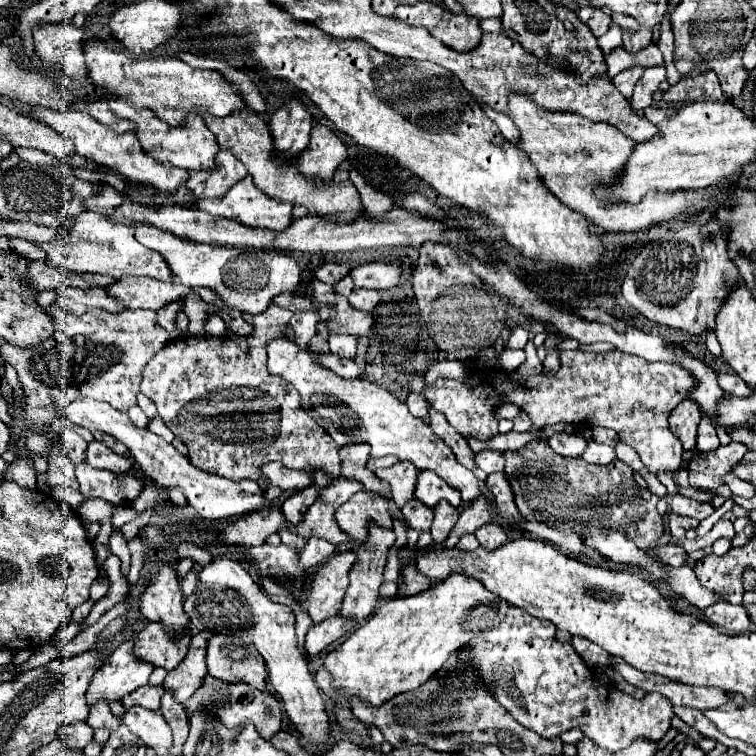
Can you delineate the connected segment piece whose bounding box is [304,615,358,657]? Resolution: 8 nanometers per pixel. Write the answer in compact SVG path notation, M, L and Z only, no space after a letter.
M328 617L326 621L314 625L308 633L306 633L306 651L310 657L320 655L324 649L328 649L332 643L336 643L338 639L350 635L356 629L356 621L352 619L344 619L344 617Z

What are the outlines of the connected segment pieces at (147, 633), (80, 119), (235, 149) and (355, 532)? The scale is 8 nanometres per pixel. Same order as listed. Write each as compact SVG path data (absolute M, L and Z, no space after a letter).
M148 623L140 633L134 635L134 653L144 663L172 671L186 657L188 643L190 633L182 639L172 641L172 637L168 637L168 631L164 631L164 625Z
M34 107L32 109L32 119L48 125L56 133L60 133L62 137L70 139L74 143L78 155L82 155L82 157L98 163L98 165L110 167L110 169L114 169L122 177L128 177L134 183L152 185L160 191L174 191L174 189L182 187L186 183L188 175L190 175L186 169L180 169L180 167L168 165L168 163L158 163L156 159L148 157L148 153L144 153L144 149L142 149L142 145L140 145L134 131L118 135L110 127L106 127L106 125L98 123L96 119L92 119L90 113L86 113L86 111L74 111L74 109L70 109L70 111L52 111L52 109L46 109L46 107Z
M246 107L244 111L236 111L230 117L224 119L214 119L210 121L210 117L206 117L208 121L208 129L216 135L220 149L232 151L232 155L236 155L236 159L240 159L248 173L254 179L254 185L260 187L268 197L284 201L284 203L292 203L292 205L304 205L308 209L312 209L312 203L328 203L328 205L338 205L338 211L334 213L324 213L320 217L324 219L354 219L358 215L366 215L362 209L362 201L360 195L354 187L352 181L346 183L330 183L330 185L312 185L308 179L304 179L294 165L282 169L276 167L272 161L272 135L270 129L266 125L266 121L262 121L250 107Z
M360 491L350 497L336 511L336 521L342 531L346 531L352 539L366 541L368 537L368 521L376 521L376 525L384 525L392 529L392 517L388 513L388 503L382 497L372 497L368 491Z

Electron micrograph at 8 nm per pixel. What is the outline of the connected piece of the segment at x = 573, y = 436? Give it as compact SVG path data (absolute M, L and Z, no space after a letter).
M556 433L556 435L552 435L548 439L548 445L558 455L564 455L564 457L582 457L588 441L586 441L584 435L578 435L578 433Z

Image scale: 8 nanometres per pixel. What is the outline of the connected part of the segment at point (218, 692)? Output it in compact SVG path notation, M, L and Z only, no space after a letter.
M210 675L202 679L202 687L186 703L186 713L190 717L194 715L196 709L208 711L212 717L218 717L228 729L240 729L244 721L250 721L264 739L272 739L272 735L278 733L282 727L282 701L276 695L268 691L258 691L246 683L234 685L220 679L212 679Z

